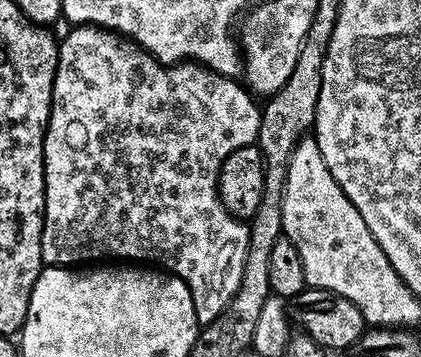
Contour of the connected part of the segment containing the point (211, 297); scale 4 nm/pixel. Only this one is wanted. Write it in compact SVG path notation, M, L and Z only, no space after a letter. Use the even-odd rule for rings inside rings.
M76 26L71 29L65 40L59 41L58 62L56 63L56 73L54 74L54 82L52 83L52 109L48 115L48 129L44 132L44 225L42 226L42 261L48 266L88 266L93 262L139 262L144 266L159 266L163 271L182 278L182 282L186 282L186 286L190 290L190 294L194 298L194 310L196 311L197 325L203 326L214 322L218 318L218 314L222 314L222 310L226 310L226 306L234 298L234 294L238 290L238 282L242 282L242 270L246 266L246 254L248 253L248 224L245 221L235 219L226 210L226 206L222 206L220 195L216 187L218 186L218 176L222 170L222 162L226 162L226 158L234 150L238 150L247 144L256 144L260 134L260 114L261 105L255 104L253 93L249 91L243 83L237 82L233 77L218 75L211 69L204 67L202 64L195 62L181 62L179 64L162 64L155 57L149 56L147 52L140 49L130 40L121 38L117 33L110 32L106 28L97 28L95 26ZM66 170L70 170L72 182L68 184L68 174ZM66 190L70 190L70 204L72 204L72 248L70 248L70 234L64 234L64 224L66 222L56 222L54 218L68 218L68 216L54 216L54 210L62 210L62 208L54 208L54 206L66 206Z

